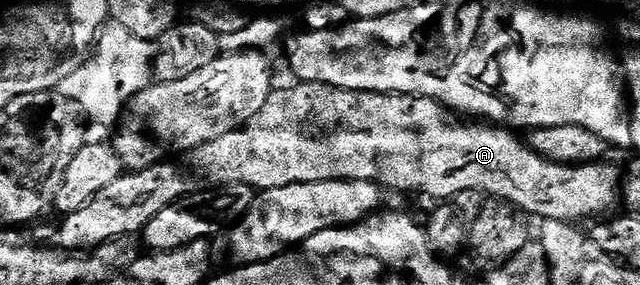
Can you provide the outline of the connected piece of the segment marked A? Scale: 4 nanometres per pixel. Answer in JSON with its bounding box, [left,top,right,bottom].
[54,81,620,251]

